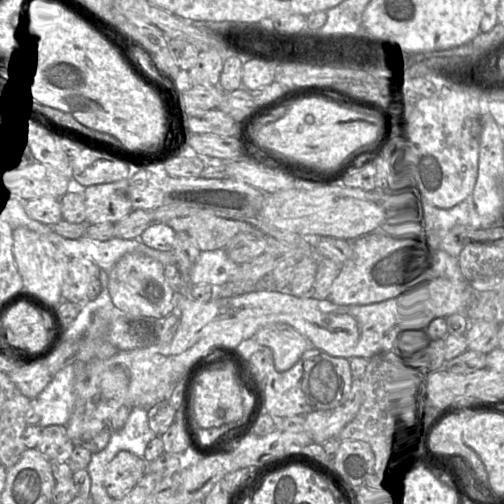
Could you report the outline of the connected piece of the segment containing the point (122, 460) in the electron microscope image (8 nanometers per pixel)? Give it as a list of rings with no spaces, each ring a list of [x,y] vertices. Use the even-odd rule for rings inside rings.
[[[120,451],[105,470],[105,489],[112,499],[122,499],[146,473],[146,461],[127,451]]]

